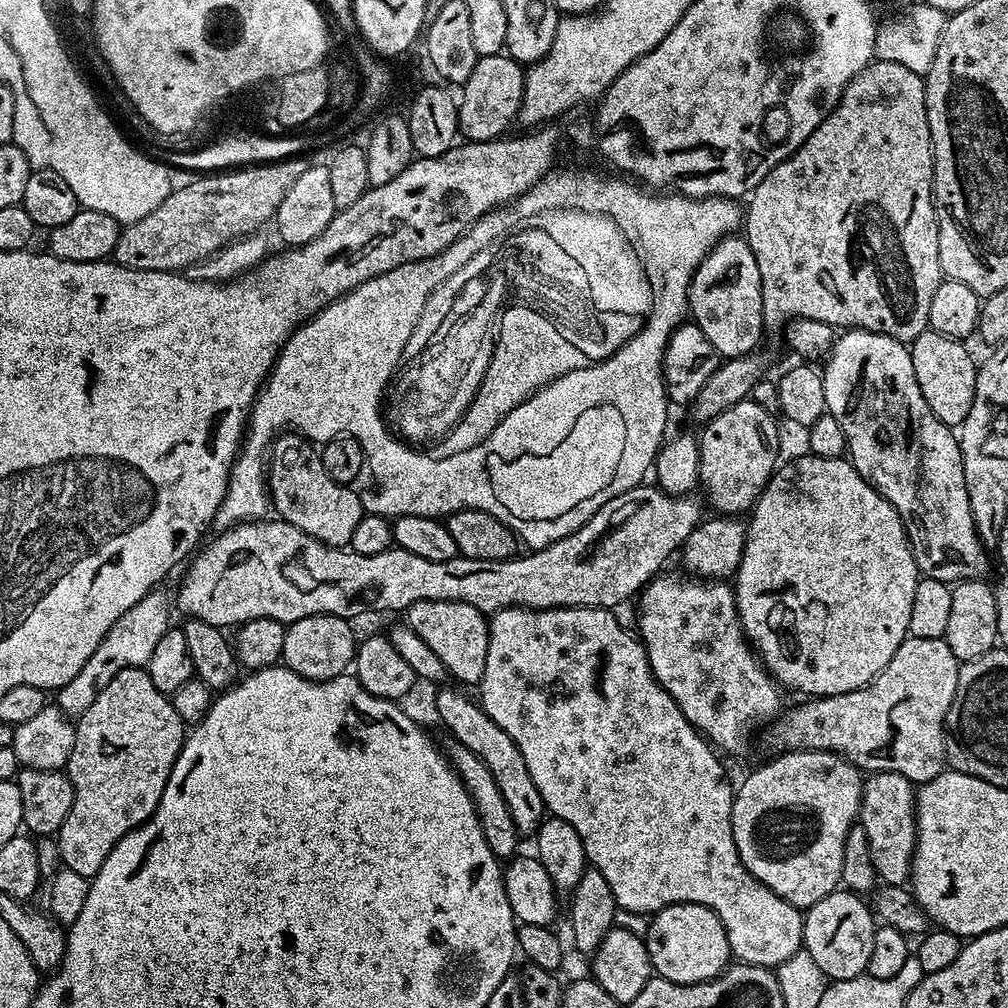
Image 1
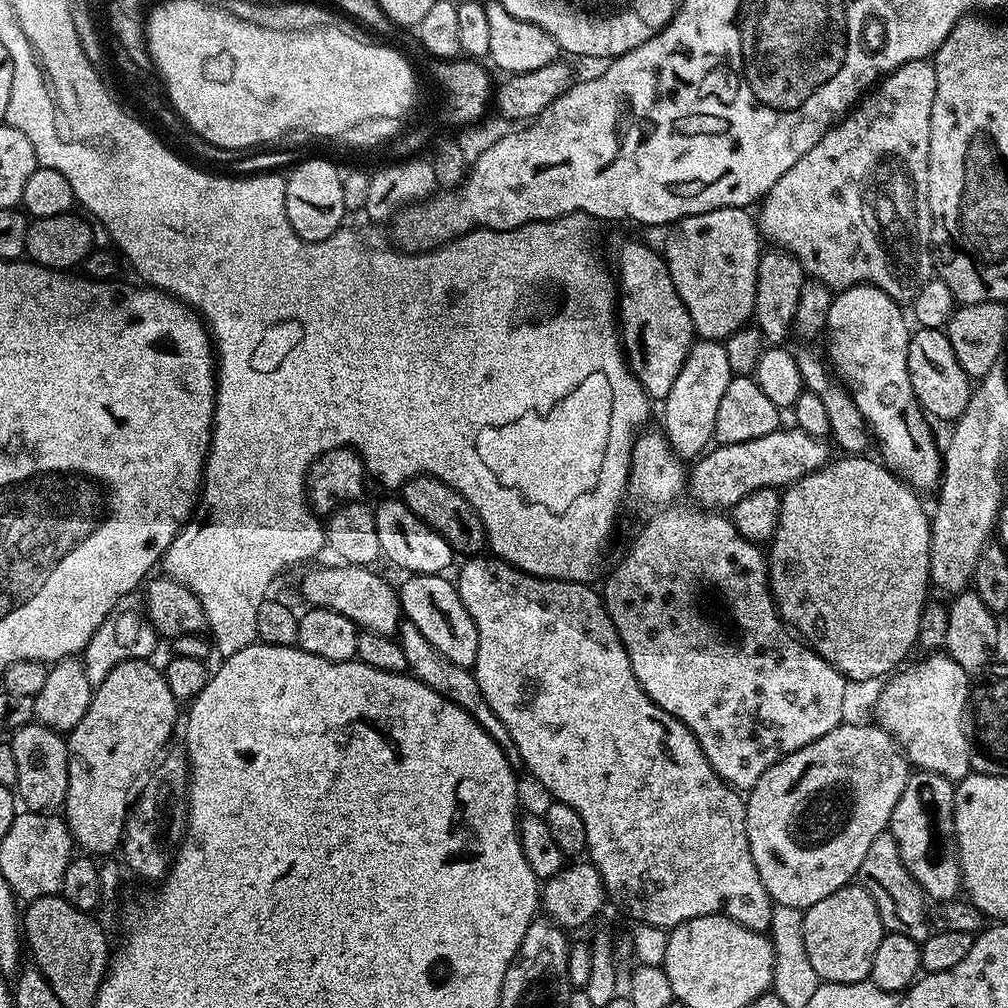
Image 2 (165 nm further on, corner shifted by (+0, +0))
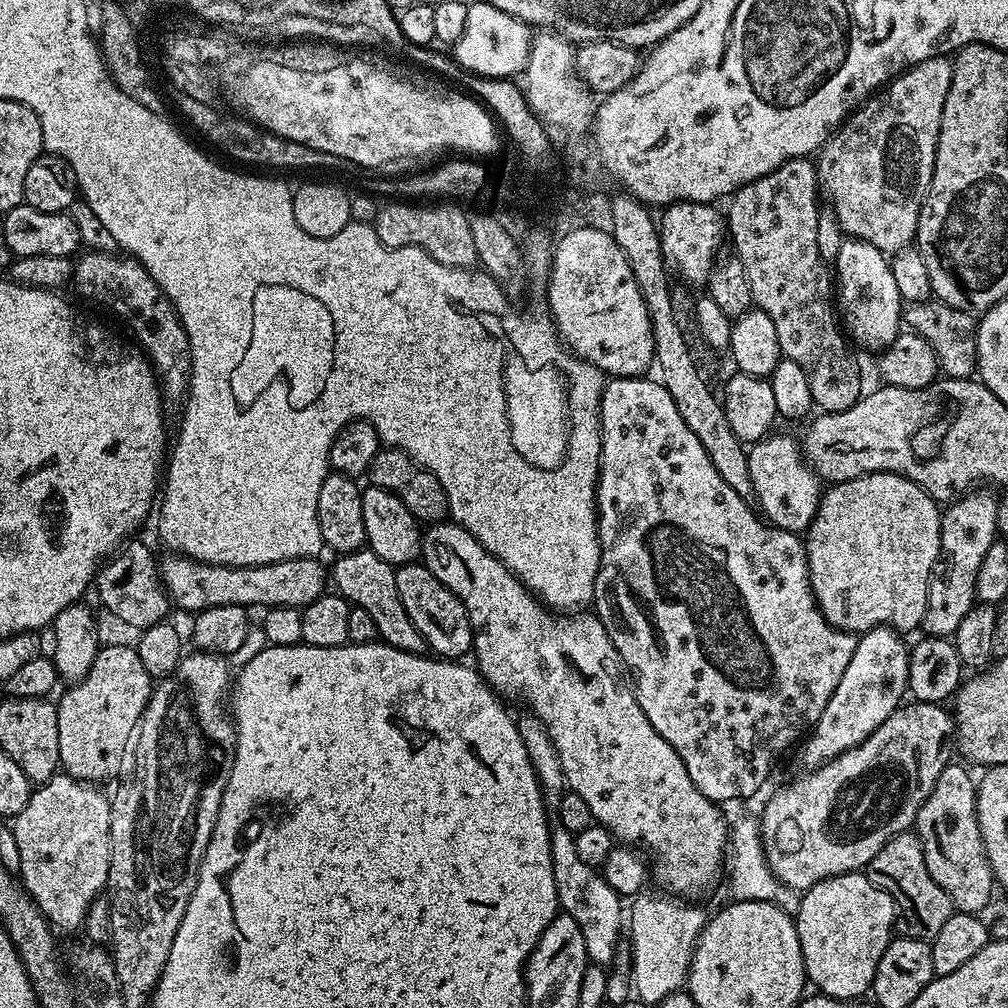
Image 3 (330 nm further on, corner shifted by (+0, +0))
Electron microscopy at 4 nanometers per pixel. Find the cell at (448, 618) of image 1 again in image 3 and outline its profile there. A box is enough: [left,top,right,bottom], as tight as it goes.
[396,562,474,658]

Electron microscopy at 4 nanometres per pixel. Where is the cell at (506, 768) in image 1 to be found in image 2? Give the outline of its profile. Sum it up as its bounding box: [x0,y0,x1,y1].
[396,620,511,748]

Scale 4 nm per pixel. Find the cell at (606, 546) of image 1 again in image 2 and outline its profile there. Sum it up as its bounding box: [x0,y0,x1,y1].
[687,426,829,510]

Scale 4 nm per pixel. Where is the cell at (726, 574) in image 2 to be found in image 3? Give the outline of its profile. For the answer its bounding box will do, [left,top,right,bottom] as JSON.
[594,376,857,802]

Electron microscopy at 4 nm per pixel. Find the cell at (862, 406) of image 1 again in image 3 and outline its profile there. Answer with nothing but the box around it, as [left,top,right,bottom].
[834,238,902,354]

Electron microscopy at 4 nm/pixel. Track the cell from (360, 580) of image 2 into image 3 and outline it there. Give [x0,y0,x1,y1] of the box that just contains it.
[159,554,330,614]

